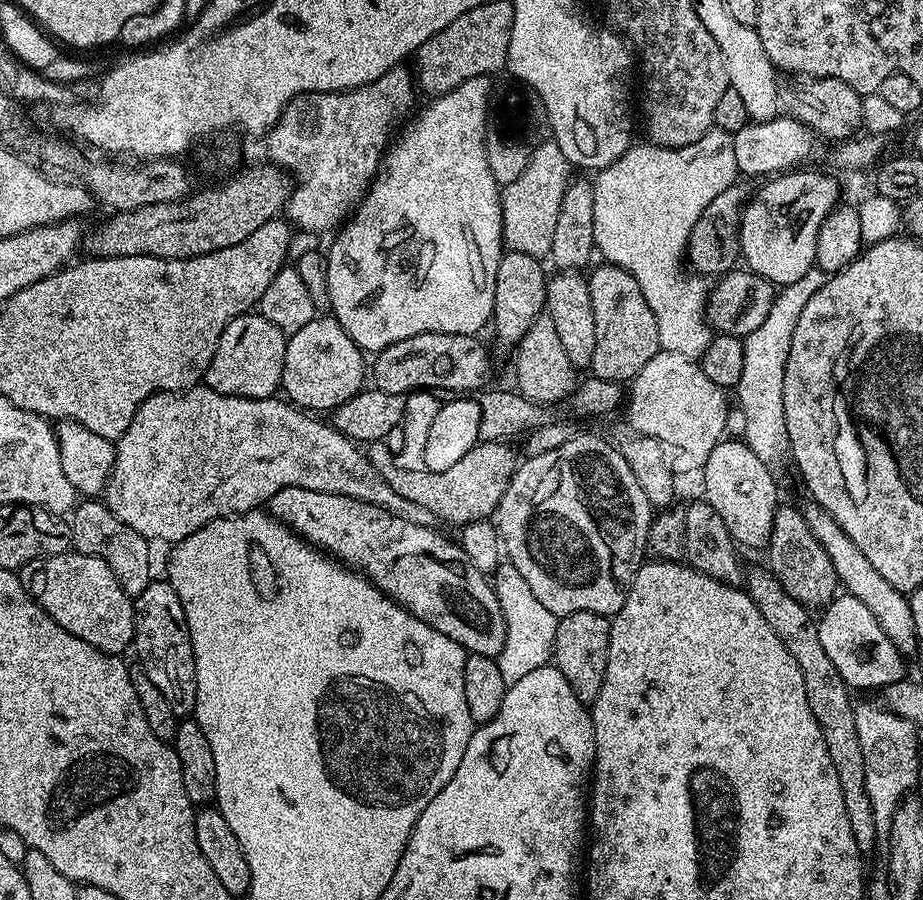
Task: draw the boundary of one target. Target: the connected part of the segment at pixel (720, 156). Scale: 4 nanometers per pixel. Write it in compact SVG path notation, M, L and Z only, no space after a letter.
M713 127L712 131L702 134L698 142L690 142L690 146L662 148L651 142L643 143L630 146L622 154L622 158L595 173L592 185L595 251L599 255L601 252L607 263L626 270L638 282L642 298L646 298L646 306L650 306L654 322L658 322L658 342L661 349L699 361L714 335L709 321L705 319L710 288L708 284L703 284L705 281L699 275L687 276L680 272L680 259L685 259L690 230L694 230L694 222L698 222L702 210L706 210L706 206L710 206L710 202L714 202L714 198L718 198L722 190L737 183L734 142L729 133Z

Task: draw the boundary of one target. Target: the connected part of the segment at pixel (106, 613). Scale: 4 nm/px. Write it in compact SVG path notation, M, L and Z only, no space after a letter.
M69 550L57 556L43 556L41 560L26 562L18 570L20 584L27 590L28 596L62 630L90 642L103 652L120 656L131 649L136 635L136 610L133 597L122 590L114 570L102 562L102 558L87 556L75 550Z

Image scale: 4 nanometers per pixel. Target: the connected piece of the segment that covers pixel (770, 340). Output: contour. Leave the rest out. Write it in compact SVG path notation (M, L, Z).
M813 266L809 272L802 274L802 278L798 278L798 282L783 285L775 293L773 304L769 314L763 319L762 326L743 337L746 358L742 365L742 378L734 389L736 400L740 403L740 416L744 419L742 439L769 466L776 466L786 456L782 378L786 358L790 354L790 338L794 338L794 326L798 326L798 318L806 307L806 302L810 302L810 298L814 298L814 294L822 290L825 279L825 273Z

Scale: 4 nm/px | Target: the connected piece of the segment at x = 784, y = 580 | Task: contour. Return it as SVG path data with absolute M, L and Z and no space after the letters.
M781 503L774 514L774 526L770 530L770 538L766 545L768 561L766 567L772 577L798 603L809 610L820 610L828 605L837 595L838 581L836 571L830 562L830 554L822 550L822 542L814 538L810 526L799 507Z

